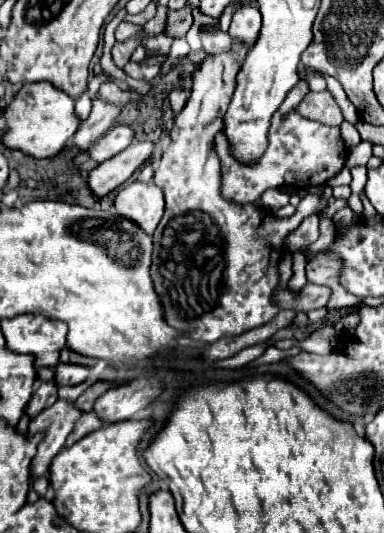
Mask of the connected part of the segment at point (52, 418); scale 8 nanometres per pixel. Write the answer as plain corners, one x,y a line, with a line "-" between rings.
58,400
50,408
42,410
36,418
30,420
28,436
32,438
36,432
44,432
42,442
38,444
38,454
34,456
30,464
30,478
36,480
48,472
50,460
64,448
66,436
72,432
76,420
82,416
80,410
76,410
74,402

